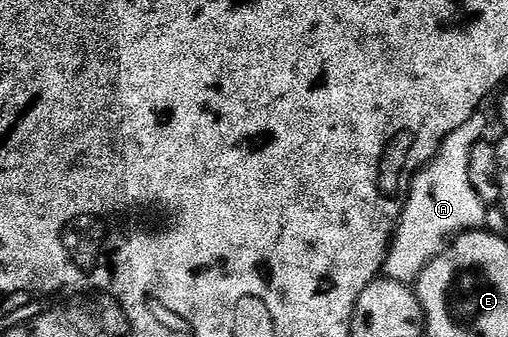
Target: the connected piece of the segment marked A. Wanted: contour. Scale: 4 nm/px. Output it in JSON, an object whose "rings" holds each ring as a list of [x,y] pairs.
{"rings":[[[485,113],[473,114],[456,132],[452,132],[440,144],[436,156],[423,166],[410,182],[410,193],[407,194],[402,208],[402,217],[398,219],[398,225],[394,231],[394,237],[390,239],[390,249],[386,251],[385,277],[407,284],[417,283],[418,278],[428,268],[430,261],[446,249],[451,241],[467,230],[480,230],[487,225],[486,214],[488,208],[476,196],[472,184],[468,181],[468,152],[476,148],[476,144],[487,137]]]}

